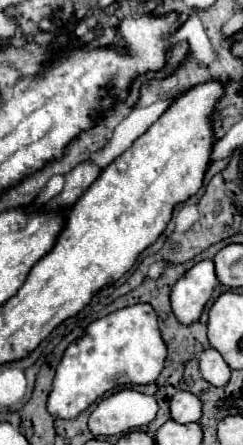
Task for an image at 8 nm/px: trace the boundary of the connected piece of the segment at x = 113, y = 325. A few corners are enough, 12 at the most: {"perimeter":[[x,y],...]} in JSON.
{"perimeter":[[142,302],[66,348],[48,412],[76,418],[114,386],[154,382],[166,344]]}

